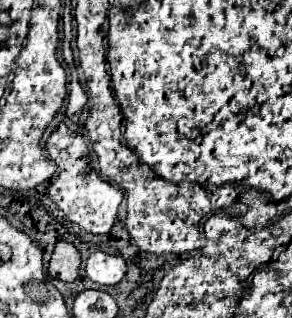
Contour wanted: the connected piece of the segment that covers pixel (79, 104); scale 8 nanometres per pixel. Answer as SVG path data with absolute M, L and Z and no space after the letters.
M64 39L61 47L64 60L68 64L72 78L68 85L70 92L68 92L68 110L66 110L64 122L58 126L58 130L46 142L46 150L48 150L50 158L56 162L56 166L58 166L58 178L48 186L48 196L82 230L86 230L90 234L108 234L110 228L116 222L118 208L120 208L120 202L122 202L124 194L122 194L122 190L118 190L116 186L108 184L104 178L100 178L90 168L90 164L88 164L90 160L86 158L90 154L88 146L86 146L86 140L80 133L74 133L80 130L78 118L80 118L82 110L86 108L88 98L86 98L86 92L80 86L70 40L66 39L65 41Z

